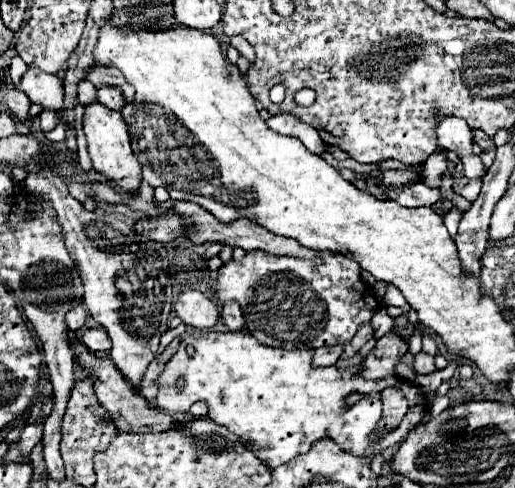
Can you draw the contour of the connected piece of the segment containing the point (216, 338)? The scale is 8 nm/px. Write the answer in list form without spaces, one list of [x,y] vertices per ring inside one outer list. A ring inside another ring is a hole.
[[[209,332],[203,336],[183,336],[181,346],[177,354],[167,362],[165,372],[159,378],[159,394],[157,394],[157,406],[161,412],[167,412],[171,416],[181,416],[189,412],[191,404],[195,400],[205,400],[209,406],[209,418],[225,428],[229,428],[249,450],[263,448],[263,462],[269,468],[277,468],[291,458],[309,452],[311,444],[321,440],[321,438],[331,438],[341,446],[341,450],[355,454],[355,456],[369,456],[369,454],[381,454],[383,450],[391,448],[393,444],[401,442],[413,428],[419,426],[423,412],[427,410],[427,400],[425,394],[417,384],[407,382],[409,392],[409,412],[407,418],[403,418],[401,426],[385,436],[381,436],[377,442],[371,442],[371,432],[377,426],[381,418],[381,392],[387,386],[405,386],[405,380],[399,376],[385,376],[379,380],[365,380],[361,378],[361,366],[351,366],[351,368],[337,368],[337,366],[311,366],[313,362],[313,350],[309,348],[269,348],[263,346],[257,338],[253,338],[249,332]],[[195,346],[195,356],[189,358],[185,348]],[[177,380],[185,380],[185,388],[179,392],[177,390]],[[349,394],[361,394],[363,398],[357,400],[355,404],[347,404]]]

